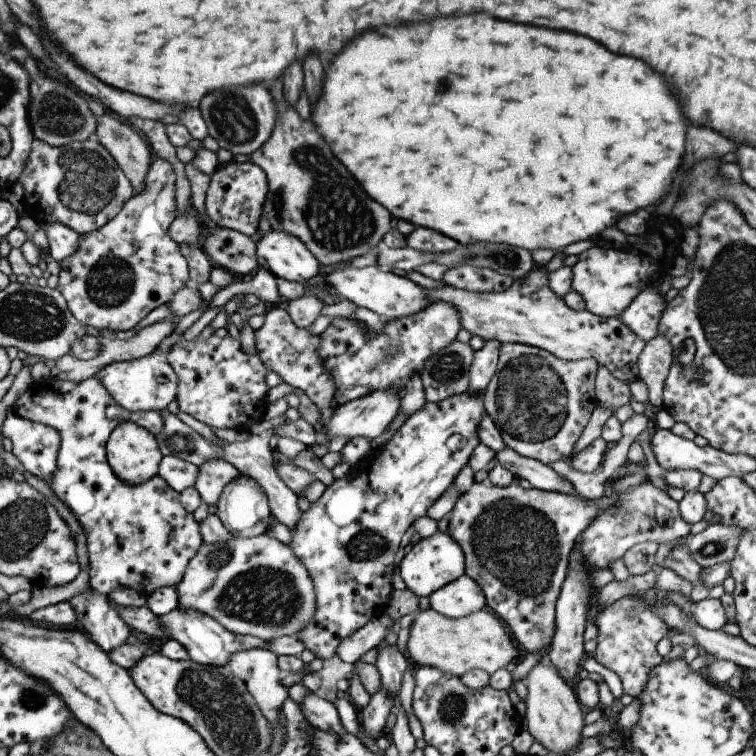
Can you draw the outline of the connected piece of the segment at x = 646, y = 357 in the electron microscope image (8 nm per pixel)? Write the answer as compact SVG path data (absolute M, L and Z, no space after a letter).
M656 335L644 345L638 359L638 380L649 390L649 403L662 404L663 386L673 366L673 344L665 336Z

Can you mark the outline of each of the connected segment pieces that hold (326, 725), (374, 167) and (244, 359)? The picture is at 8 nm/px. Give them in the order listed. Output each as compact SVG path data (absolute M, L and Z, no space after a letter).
M310 692L300 706L303 715L314 729L331 735L342 736L345 733L344 725L337 714L337 708L326 699L321 699L315 693Z
M484 12L446 18L440 16L416 24L378 26L352 38L326 68L322 92L312 108L310 122L326 140L332 154L376 202L388 209L395 221L406 220L416 227L435 230L463 245L506 243L530 252L538 248L562 251L572 242L600 236L606 226L618 222L618 214L630 214L636 212L636 208L646 209L656 204L670 186L674 170L682 162L686 126L678 100L672 96L670 88L666 88L660 74L652 72L652 68L642 60L612 54L602 44L574 32L556 32L528 24L504 22Z
M216 335L210 338L196 337L191 341L178 341L174 343L167 352L167 361L177 374L179 383L177 386L177 397L179 410L188 413L194 420L207 424L212 430L220 431L232 429L246 431L251 424L256 424L264 420L266 414L265 406L267 366L256 353L249 354L244 352L240 341L236 338L227 336L219 338Z

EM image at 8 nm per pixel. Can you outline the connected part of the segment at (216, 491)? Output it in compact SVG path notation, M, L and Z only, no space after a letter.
M208 459L199 466L194 487L201 500L210 506L216 504L223 488L239 474L239 470L226 459Z

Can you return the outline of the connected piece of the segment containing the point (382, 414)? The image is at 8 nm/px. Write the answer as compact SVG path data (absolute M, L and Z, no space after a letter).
M388 387L377 391L372 391L366 396L351 400L338 406L327 425L321 426L327 436L328 442L332 436L345 436L346 438L366 437L375 439L380 436L390 424L391 420L399 414L402 396L399 390Z

